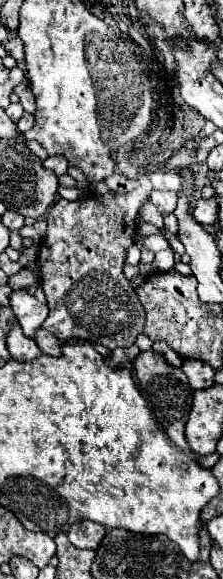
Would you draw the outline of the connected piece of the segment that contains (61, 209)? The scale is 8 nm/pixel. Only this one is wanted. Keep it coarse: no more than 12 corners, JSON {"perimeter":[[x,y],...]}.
{"perimeter":[[153,187],[59,199],[39,249],[59,341],[131,347],[123,275]]}

